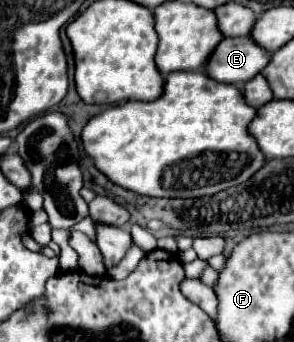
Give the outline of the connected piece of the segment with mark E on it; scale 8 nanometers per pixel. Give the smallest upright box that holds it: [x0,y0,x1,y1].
[205,39,269,85]

